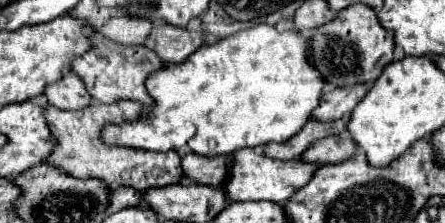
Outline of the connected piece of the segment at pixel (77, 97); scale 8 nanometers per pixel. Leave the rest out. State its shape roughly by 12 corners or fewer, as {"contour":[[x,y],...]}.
{"contour":[[66,73],[44,91],[58,109],[92,105],[76,73]]}

